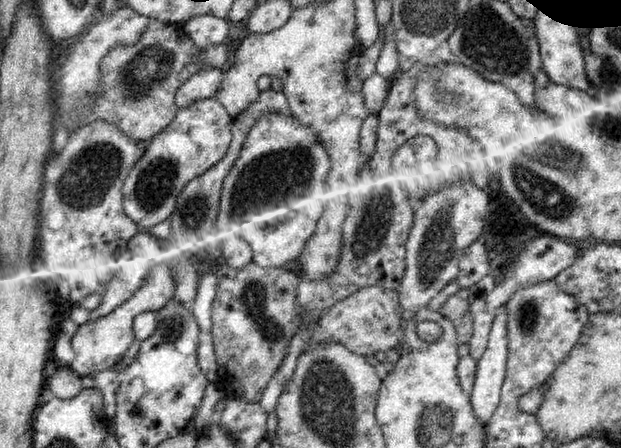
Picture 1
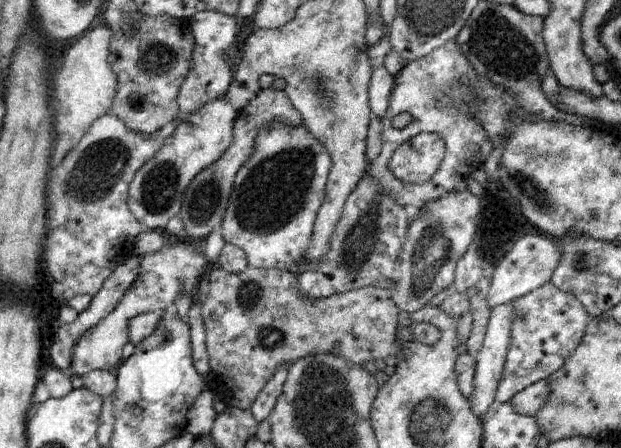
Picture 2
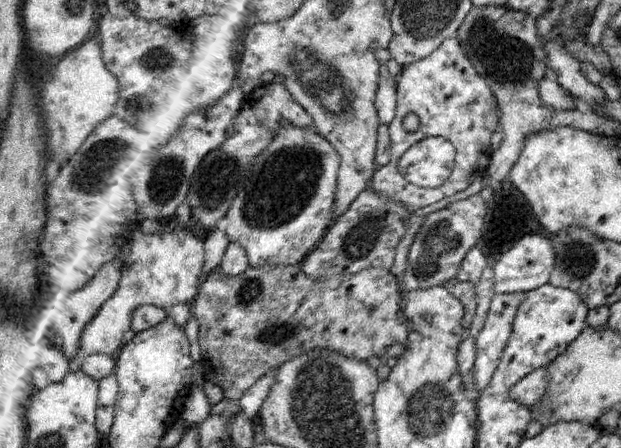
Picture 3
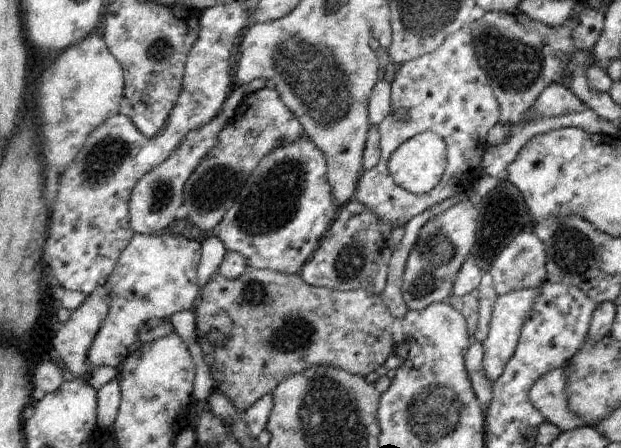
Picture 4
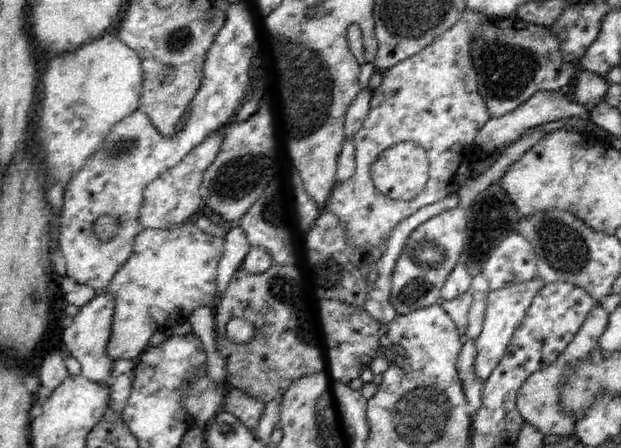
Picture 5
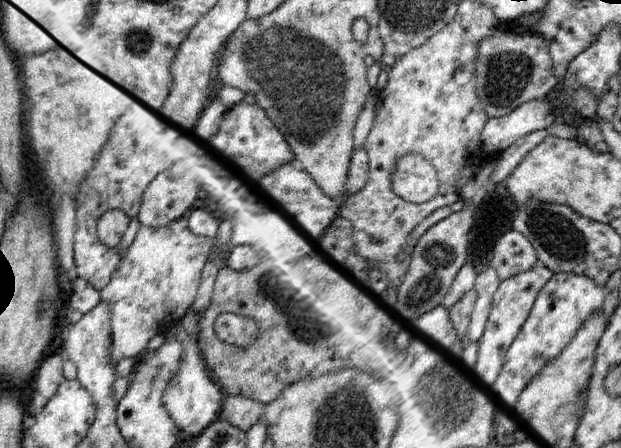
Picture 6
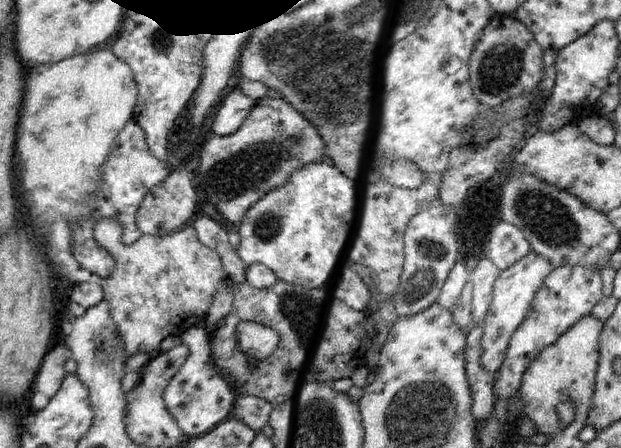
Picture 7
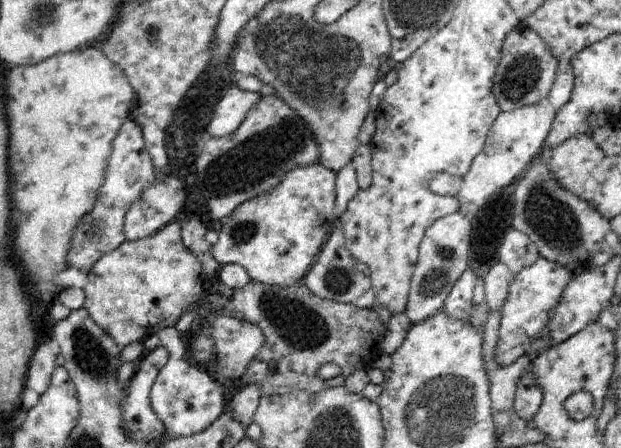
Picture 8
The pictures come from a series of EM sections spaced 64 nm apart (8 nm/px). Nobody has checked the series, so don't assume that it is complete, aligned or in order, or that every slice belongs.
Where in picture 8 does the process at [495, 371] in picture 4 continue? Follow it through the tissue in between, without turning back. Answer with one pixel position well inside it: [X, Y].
[531, 297]

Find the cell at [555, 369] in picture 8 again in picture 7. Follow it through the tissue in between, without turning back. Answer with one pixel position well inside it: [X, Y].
[567, 372]

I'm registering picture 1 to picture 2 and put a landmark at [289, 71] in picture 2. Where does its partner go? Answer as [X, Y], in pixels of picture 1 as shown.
[283, 73]

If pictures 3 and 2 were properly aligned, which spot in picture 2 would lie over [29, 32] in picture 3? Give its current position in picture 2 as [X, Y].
[35, 20]

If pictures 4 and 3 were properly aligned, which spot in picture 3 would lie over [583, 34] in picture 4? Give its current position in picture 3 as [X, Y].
[571, 29]

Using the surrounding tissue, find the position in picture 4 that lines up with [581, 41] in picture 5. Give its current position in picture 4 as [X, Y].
[585, 40]

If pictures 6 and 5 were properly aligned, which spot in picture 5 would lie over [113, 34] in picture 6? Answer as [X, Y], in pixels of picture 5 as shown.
[151, 30]

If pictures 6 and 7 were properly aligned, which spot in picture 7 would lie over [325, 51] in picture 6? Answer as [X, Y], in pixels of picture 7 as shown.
[365, 53]

